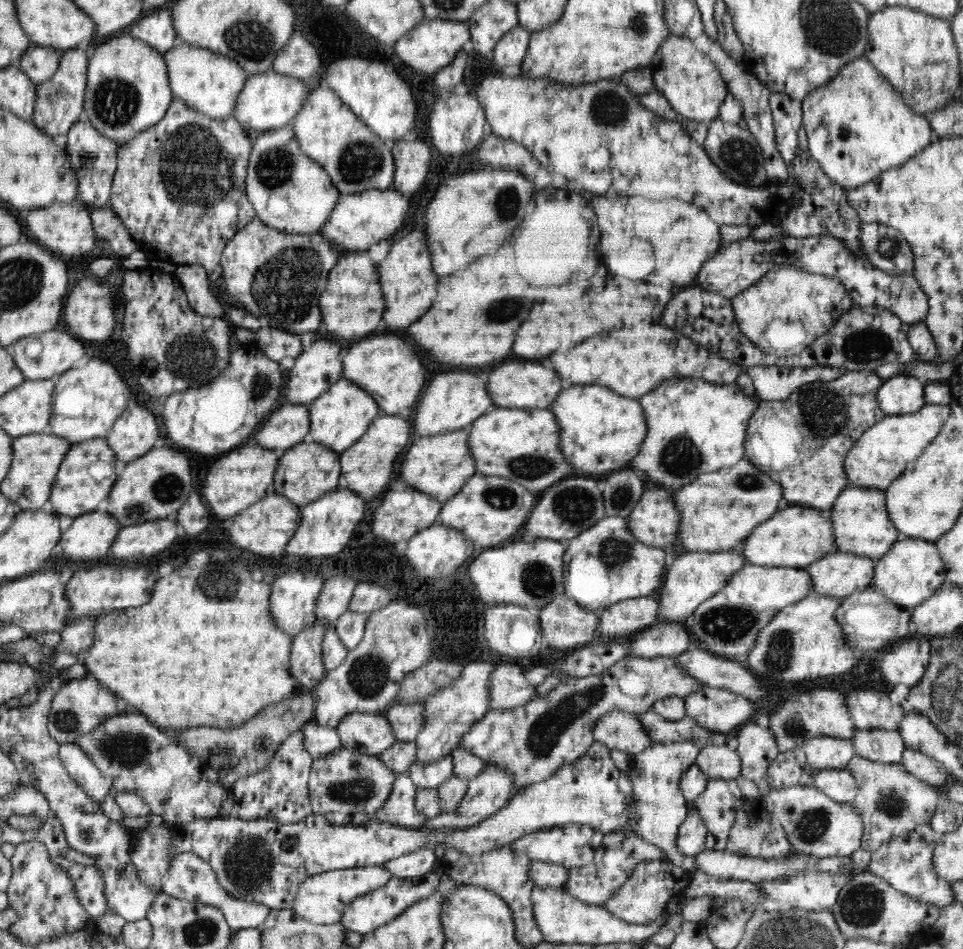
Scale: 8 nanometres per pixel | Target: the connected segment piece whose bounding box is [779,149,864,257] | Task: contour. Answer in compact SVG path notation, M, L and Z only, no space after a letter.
M798 149L791 160L789 167L790 174L796 177L799 184L799 201L796 206L787 210L785 215L781 214L780 225L783 230L786 230L792 237L811 237L816 235L832 235L836 239L842 241L847 248L854 254L862 257L864 251L860 245L859 228L862 220L857 215L857 212L848 204L847 191L840 184L833 183L830 178L822 171L822 167L818 165L818 161L810 155L810 151Z

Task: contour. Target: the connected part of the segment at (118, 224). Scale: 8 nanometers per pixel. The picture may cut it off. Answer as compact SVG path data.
M111 206L98 207L98 210L90 213L90 219L92 219L92 227L98 240L107 241L116 254L127 256L138 250L130 231Z

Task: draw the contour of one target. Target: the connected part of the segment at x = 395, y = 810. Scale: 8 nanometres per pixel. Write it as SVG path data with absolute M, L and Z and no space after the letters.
M407 773L397 774L390 794L386 798L384 806L376 812L375 818L402 827L410 827L414 830L422 828L422 824L428 818L415 807L414 798L417 789L410 775Z

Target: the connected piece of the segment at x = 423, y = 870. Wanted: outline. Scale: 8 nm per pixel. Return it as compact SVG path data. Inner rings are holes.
M420 848L416 852L388 861L384 864L385 868L392 873L392 876L400 878L426 876L432 873L434 866L438 864L438 858L432 848Z

